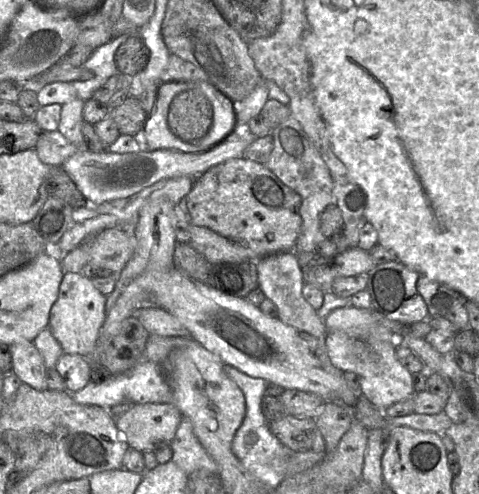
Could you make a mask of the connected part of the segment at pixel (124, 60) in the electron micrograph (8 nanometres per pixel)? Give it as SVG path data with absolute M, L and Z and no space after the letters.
M140 36L128 37L117 49L114 61L119 72L133 76L141 72L148 61L148 49Z

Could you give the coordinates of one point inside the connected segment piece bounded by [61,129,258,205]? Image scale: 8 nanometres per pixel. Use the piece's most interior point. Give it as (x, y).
(104, 176)

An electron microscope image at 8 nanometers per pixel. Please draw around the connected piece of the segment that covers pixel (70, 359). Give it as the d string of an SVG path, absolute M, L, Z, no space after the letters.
M63 354L57 361L55 370L62 376L68 392L74 393L90 382L90 361L88 357Z

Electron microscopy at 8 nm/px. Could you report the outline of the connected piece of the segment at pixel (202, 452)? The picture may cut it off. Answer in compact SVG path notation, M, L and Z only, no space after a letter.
M182 417L170 447L172 460L187 476L196 472L219 475L217 464L195 436L188 417Z

